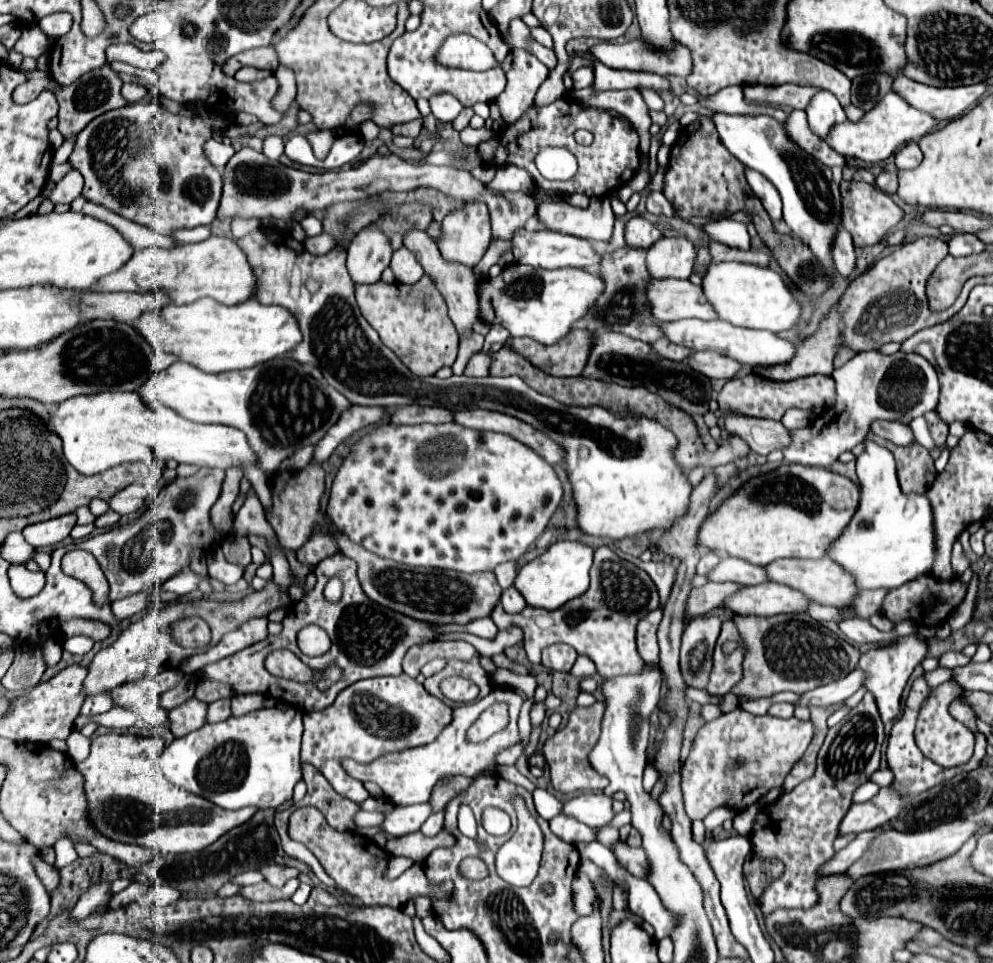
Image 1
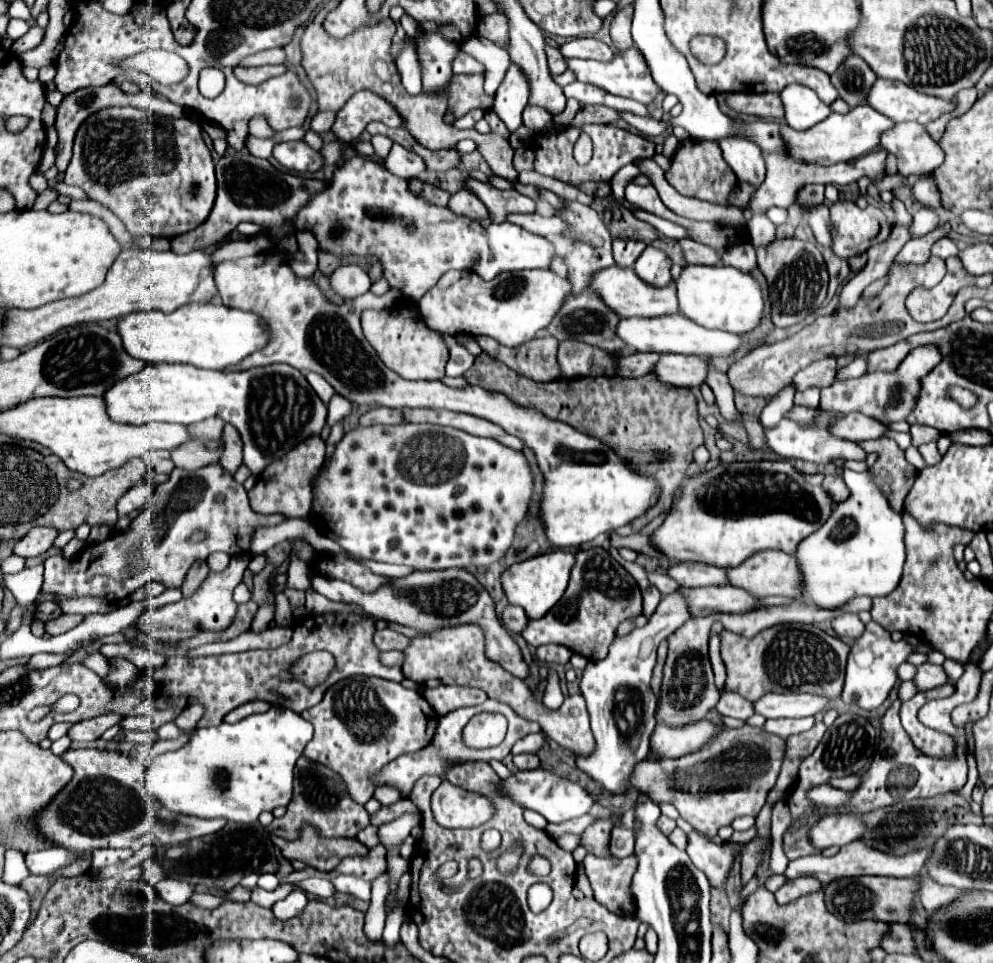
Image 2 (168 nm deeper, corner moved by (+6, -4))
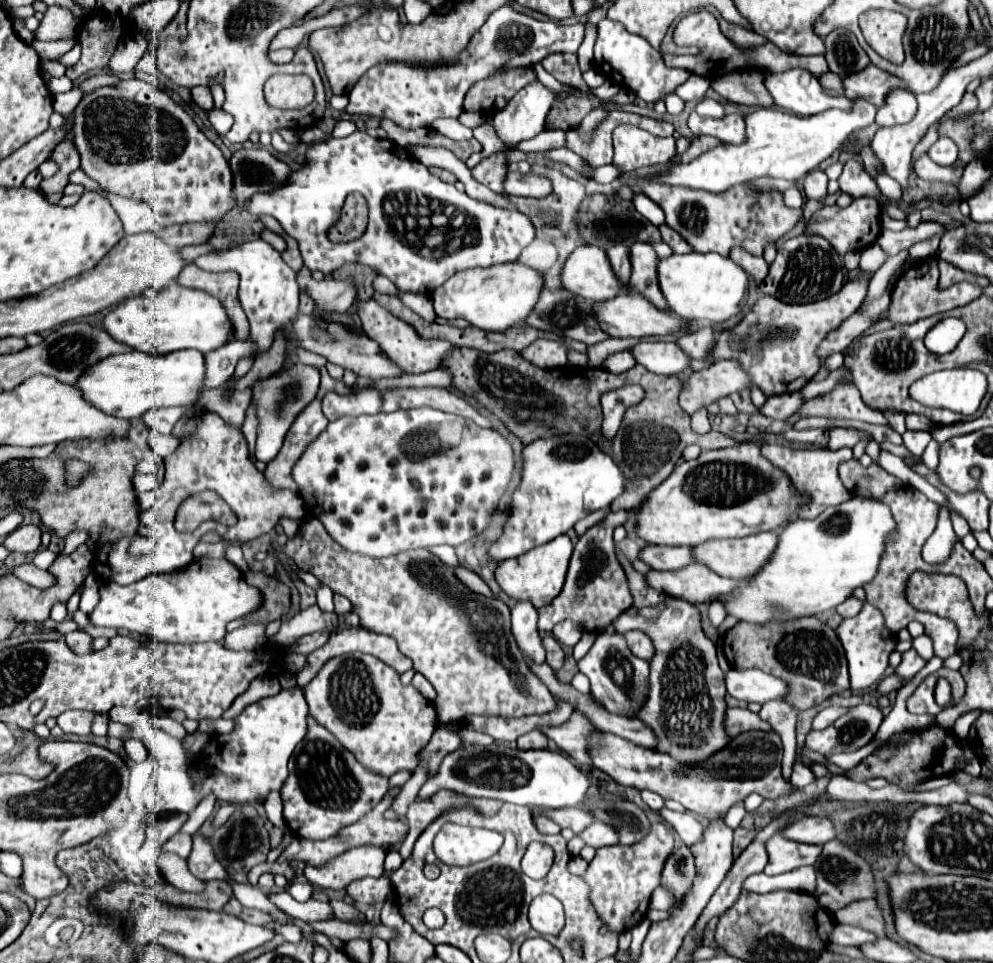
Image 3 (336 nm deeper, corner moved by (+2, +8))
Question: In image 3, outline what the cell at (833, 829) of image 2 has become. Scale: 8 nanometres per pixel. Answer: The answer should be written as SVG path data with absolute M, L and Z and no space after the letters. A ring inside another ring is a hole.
M801 817L797 823L793 821L787 829L781 831L787 839L795 839L799 843L813 843L825 845L827 841L835 839L835 825L827 817Z

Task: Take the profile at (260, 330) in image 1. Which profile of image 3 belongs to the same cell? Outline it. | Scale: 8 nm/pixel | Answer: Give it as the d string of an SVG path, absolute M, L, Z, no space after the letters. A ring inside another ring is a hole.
M173 283L167 289L149 289L139 297L119 303L103 319L103 329L117 341L141 353L171 353L179 349L197 349L209 353L235 339L233 323L219 299L213 295Z

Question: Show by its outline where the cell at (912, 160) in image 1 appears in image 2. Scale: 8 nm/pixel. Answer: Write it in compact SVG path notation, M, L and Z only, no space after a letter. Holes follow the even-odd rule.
M895 123L881 133L881 147L897 157L899 173L905 177L929 175L945 159L939 143L919 123Z

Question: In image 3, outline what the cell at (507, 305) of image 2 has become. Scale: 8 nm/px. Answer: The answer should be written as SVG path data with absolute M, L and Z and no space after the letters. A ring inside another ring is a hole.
M515 261L487 269L457 271L435 293L431 293L431 301L441 319L461 317L473 327L485 331L507 331L513 325L525 323L531 309L535 309L535 301L539 301L539 291L543 291L543 273Z

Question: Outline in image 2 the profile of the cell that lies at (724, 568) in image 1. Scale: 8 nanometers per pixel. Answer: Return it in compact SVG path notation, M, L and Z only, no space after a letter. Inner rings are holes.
M683 561L667 567L665 571L671 579L675 579L681 587L703 587L715 583L727 583L727 575L721 567L707 565L707 563L693 563Z

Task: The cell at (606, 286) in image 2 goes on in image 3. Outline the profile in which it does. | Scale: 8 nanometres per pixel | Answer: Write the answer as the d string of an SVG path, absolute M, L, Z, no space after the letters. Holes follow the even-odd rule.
M585 245L575 249L563 267L563 287L589 299L607 301L617 295L633 295L629 283L623 283L601 247Z

